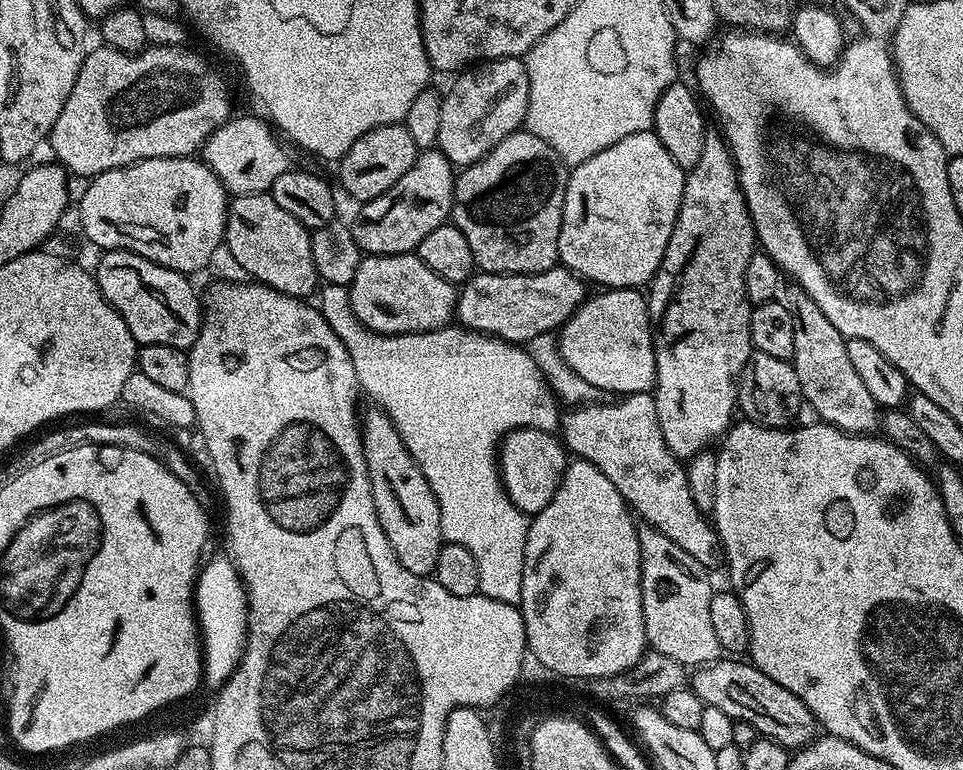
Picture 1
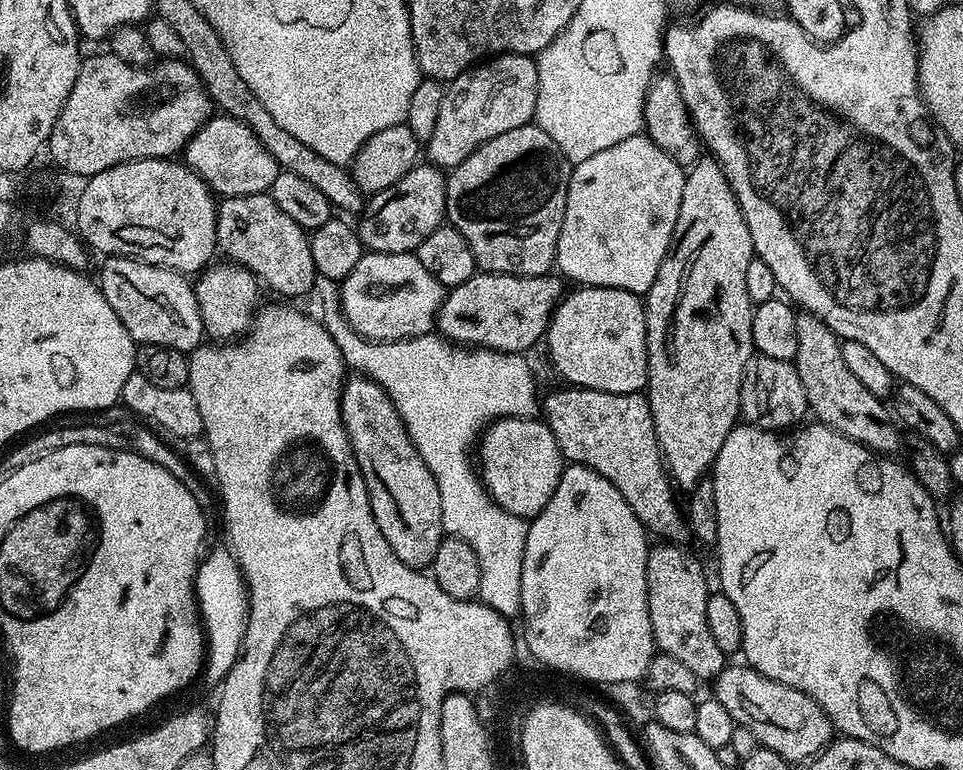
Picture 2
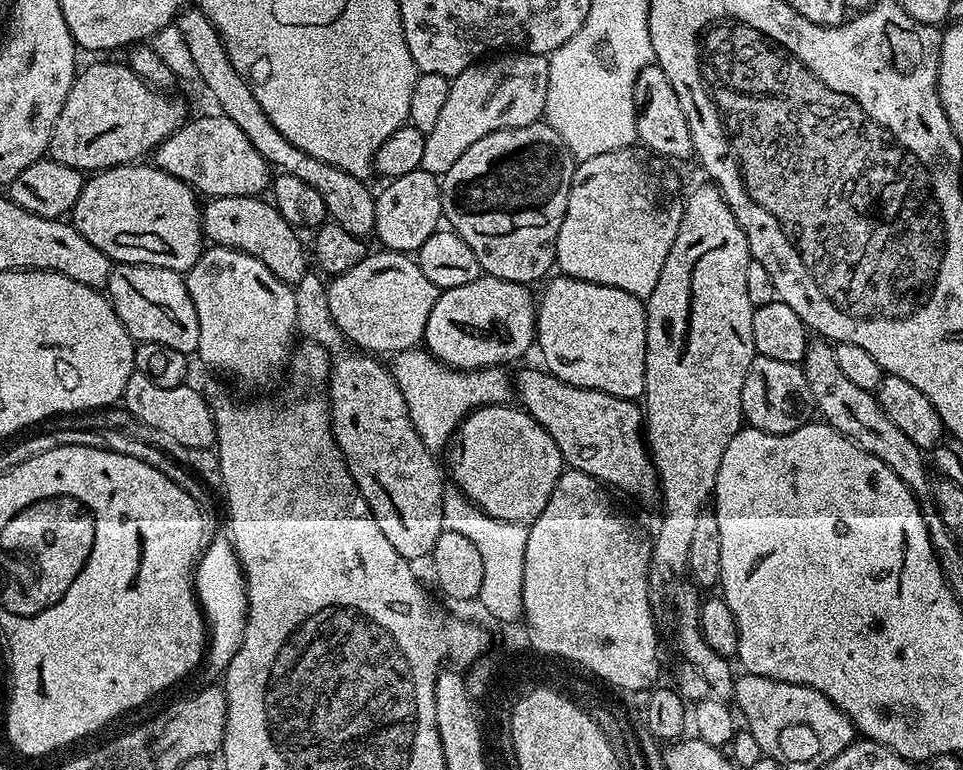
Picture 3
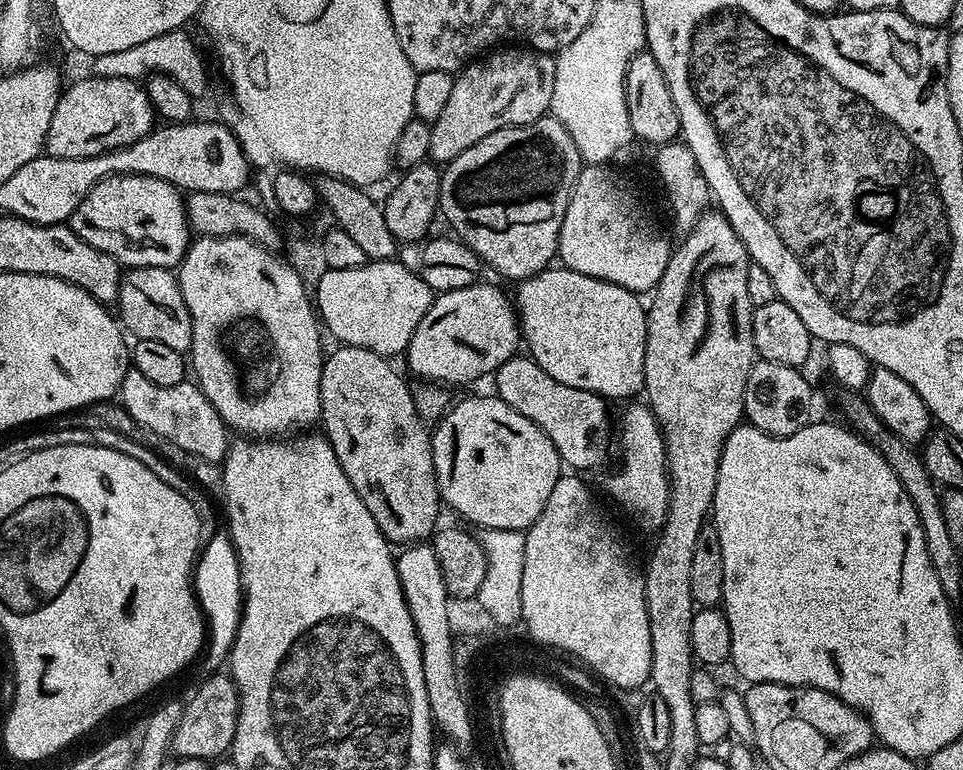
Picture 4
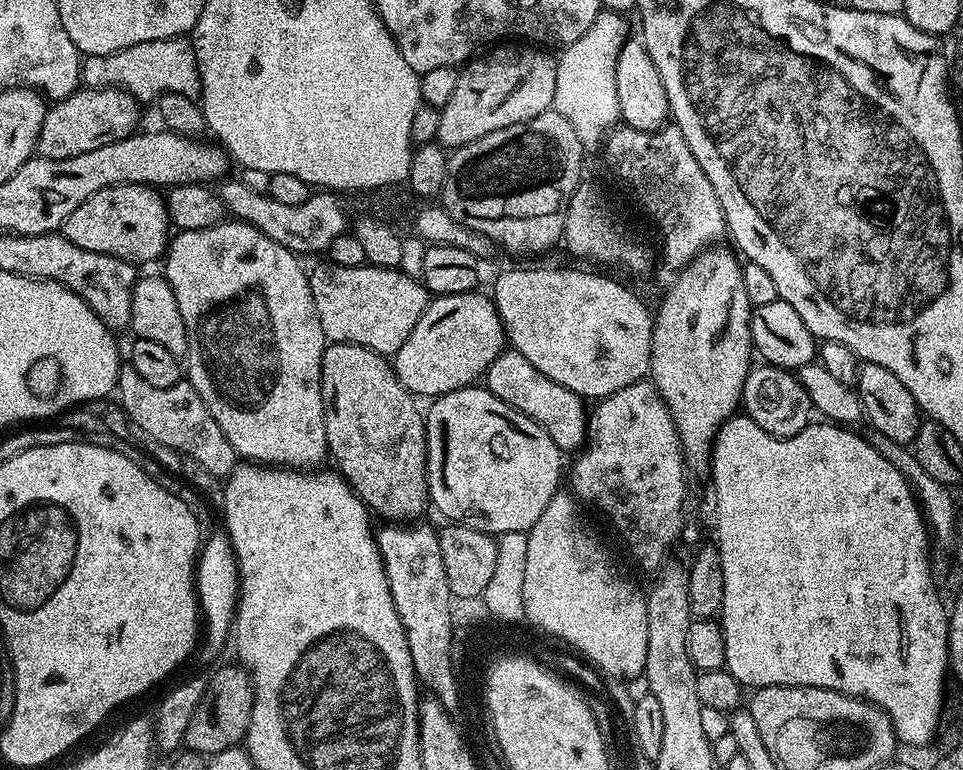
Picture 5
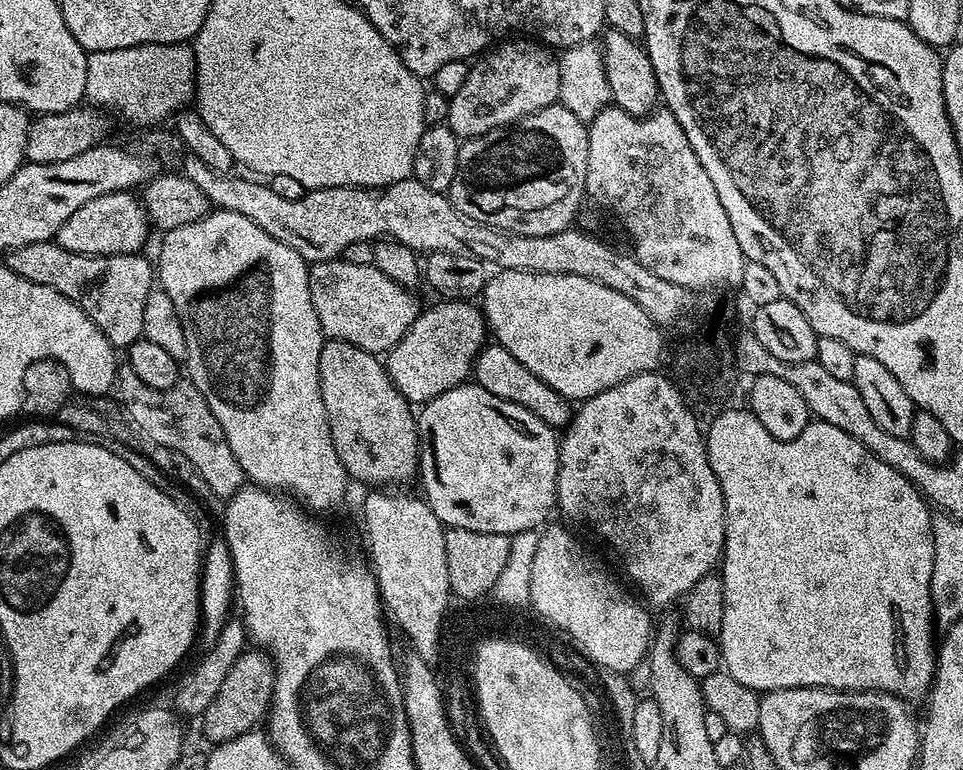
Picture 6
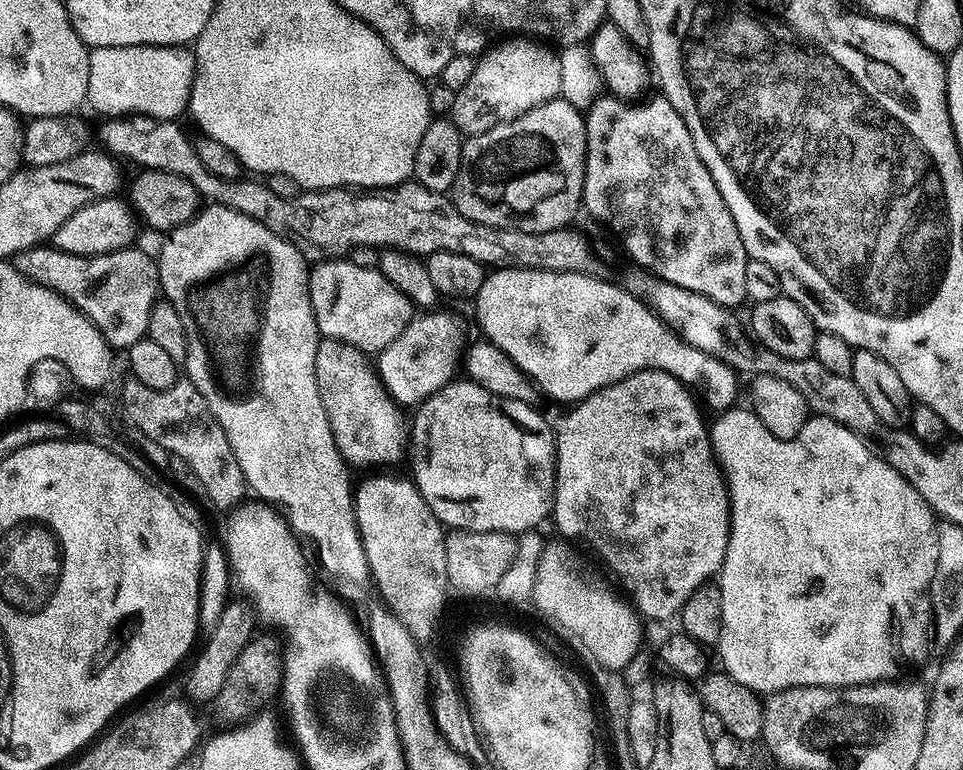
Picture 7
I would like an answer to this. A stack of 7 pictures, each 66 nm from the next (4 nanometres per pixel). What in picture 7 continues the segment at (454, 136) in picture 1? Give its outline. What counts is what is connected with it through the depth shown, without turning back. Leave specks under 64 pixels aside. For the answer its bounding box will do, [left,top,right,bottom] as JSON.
[450,38,562,137]

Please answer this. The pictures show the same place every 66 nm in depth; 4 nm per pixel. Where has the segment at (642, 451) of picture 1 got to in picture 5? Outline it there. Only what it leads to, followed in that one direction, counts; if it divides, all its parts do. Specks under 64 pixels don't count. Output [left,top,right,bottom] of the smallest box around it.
[482,350,590,453]

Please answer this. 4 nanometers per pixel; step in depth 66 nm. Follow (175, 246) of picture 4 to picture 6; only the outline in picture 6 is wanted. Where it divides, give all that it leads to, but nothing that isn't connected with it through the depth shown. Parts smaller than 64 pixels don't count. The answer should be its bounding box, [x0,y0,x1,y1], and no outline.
[54,191,150,256]

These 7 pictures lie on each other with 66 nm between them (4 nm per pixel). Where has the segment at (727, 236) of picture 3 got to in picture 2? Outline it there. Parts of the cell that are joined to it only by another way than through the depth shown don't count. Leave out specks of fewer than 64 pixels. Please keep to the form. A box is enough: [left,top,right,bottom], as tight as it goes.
[644,155,754,490]

